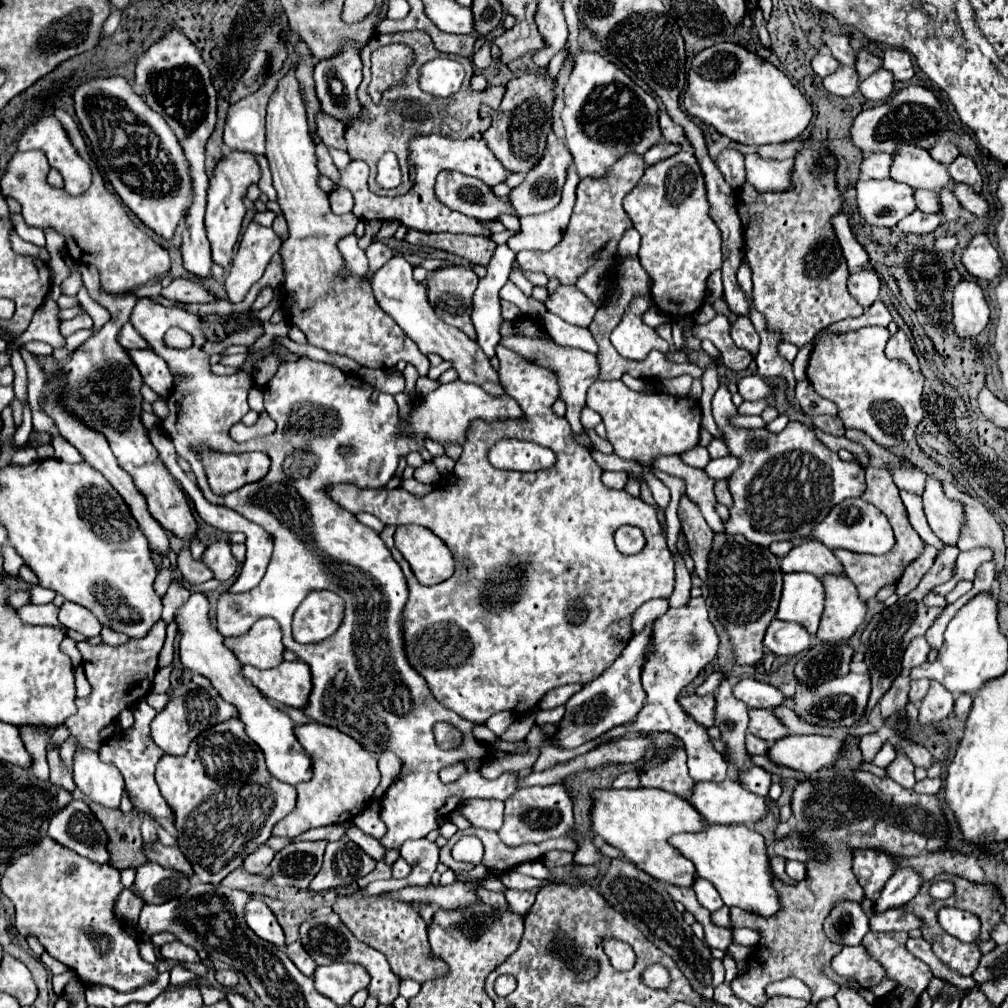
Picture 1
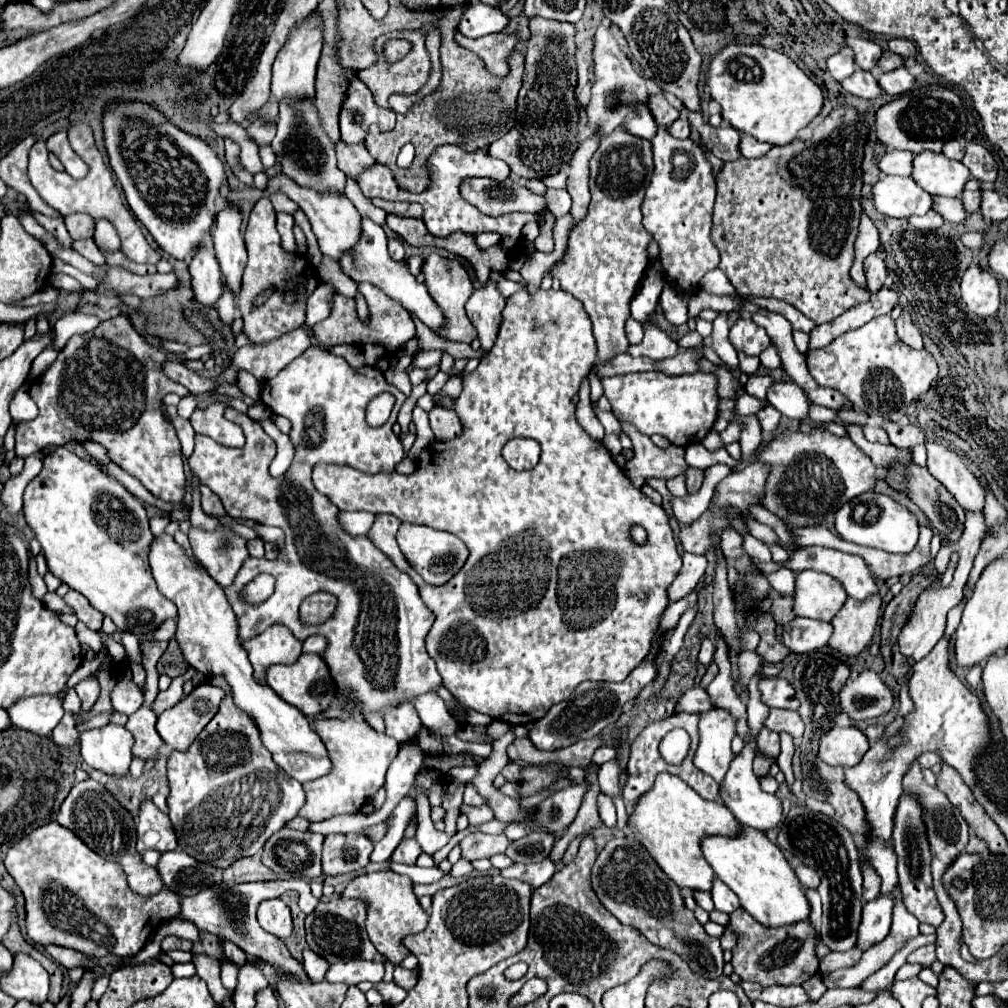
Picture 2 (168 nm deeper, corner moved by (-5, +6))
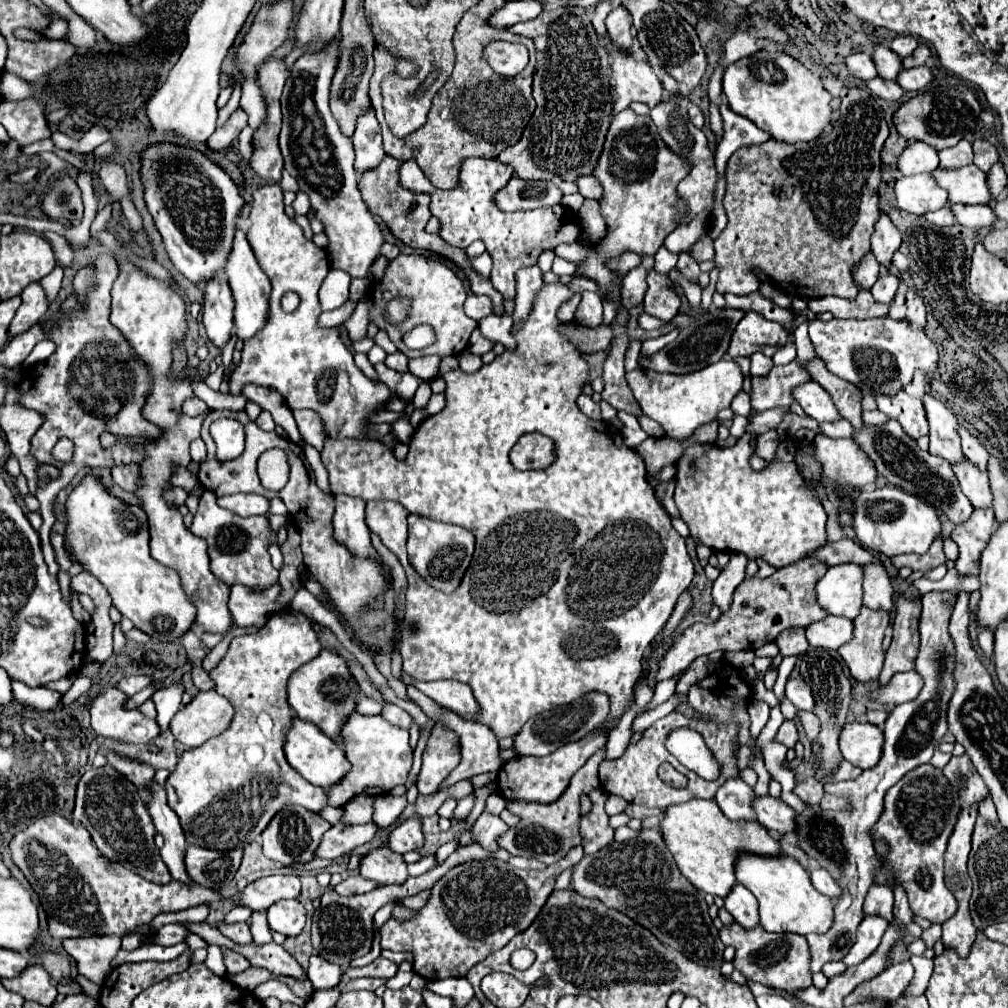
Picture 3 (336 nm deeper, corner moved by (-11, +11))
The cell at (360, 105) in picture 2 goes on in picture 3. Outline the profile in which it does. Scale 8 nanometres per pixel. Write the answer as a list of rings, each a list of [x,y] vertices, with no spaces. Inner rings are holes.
[[[367,109],[367,113],[359,115],[355,133],[353,133],[353,147],[355,147],[355,171],[361,173],[365,169],[373,169],[385,157],[381,145],[381,127],[375,119],[375,111]]]

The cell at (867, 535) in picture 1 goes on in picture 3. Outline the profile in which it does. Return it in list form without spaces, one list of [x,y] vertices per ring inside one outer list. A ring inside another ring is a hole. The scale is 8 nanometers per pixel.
[[[899,487],[861,491],[853,503],[853,529],[857,533],[857,539],[873,553],[883,553],[887,557],[895,557],[901,553],[925,553],[935,535],[939,535],[941,531],[935,509]]]

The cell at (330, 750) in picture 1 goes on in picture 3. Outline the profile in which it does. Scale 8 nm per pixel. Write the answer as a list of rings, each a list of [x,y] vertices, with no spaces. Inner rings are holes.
[[[353,711],[341,729],[339,743],[345,751],[345,757],[351,763],[351,769],[339,783],[327,787],[325,793],[327,793],[329,807],[343,807],[355,795],[363,795],[363,793],[385,795],[395,785],[405,783],[407,773],[413,763],[413,751],[409,747],[409,733],[405,729],[399,729],[387,723],[381,715],[367,717],[367,715],[359,715]]]

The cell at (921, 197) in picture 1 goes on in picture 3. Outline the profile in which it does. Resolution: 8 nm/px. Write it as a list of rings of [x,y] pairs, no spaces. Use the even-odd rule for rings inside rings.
[[[951,205],[947,207],[953,211],[955,221],[963,227],[991,227],[995,221],[995,213],[989,205]]]

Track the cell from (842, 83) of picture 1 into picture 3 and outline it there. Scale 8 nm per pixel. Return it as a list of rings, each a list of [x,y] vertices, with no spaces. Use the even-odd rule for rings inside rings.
[[[875,77],[871,81],[865,81],[865,87],[887,101],[899,101],[903,97],[903,89],[895,81],[883,81],[883,77]]]

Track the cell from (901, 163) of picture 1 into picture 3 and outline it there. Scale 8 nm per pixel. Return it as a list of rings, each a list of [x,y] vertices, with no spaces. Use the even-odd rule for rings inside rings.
[[[965,165],[965,169],[935,169],[931,171],[935,181],[947,189],[949,201],[953,203],[965,203],[965,205],[977,205],[977,203],[989,203],[991,195],[985,183],[985,173],[971,165]]]

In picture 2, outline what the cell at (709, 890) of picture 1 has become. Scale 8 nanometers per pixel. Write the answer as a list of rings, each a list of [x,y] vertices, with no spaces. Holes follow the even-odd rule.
[[[715,878],[711,894],[713,894],[715,910],[719,910],[719,912],[731,914],[733,910],[737,910],[737,908],[741,906],[741,904],[739,904],[739,898],[737,898],[737,894],[735,894],[735,892],[733,892],[733,890],[731,890],[727,884],[723,884],[719,878]]]

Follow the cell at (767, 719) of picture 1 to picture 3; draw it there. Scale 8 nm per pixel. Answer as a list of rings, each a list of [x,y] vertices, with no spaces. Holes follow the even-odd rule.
[[[799,711],[799,719],[801,719],[801,725],[803,725],[807,737],[815,739],[819,735],[819,719],[811,711]]]

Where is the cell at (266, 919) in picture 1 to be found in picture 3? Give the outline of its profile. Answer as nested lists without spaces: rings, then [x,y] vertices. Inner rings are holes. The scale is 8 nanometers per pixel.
[[[283,899],[267,909],[267,919],[271,929],[295,937],[305,927],[305,907],[297,899]]]

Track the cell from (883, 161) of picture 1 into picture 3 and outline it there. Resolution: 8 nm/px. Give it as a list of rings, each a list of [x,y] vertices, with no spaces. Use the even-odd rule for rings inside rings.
[[[909,143],[907,149],[899,155],[899,171],[903,175],[929,173],[939,165],[937,151],[927,143]]]

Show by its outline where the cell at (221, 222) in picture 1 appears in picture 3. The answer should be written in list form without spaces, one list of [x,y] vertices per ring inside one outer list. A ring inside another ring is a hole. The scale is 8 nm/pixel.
[[[241,229],[235,231],[235,239],[233,239],[233,249],[229,253],[227,265],[225,265],[225,275],[227,281],[231,285],[233,291],[233,299],[235,299],[235,333],[239,339],[247,341],[249,337],[255,335],[255,331],[259,331],[267,319],[267,299],[269,299],[269,279],[267,275],[259,269],[257,259],[253,255],[253,249],[245,237],[245,233]]]

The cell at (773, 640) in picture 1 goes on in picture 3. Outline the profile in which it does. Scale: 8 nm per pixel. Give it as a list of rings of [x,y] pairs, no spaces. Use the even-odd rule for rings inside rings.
[[[827,615],[805,627],[805,637],[809,645],[825,649],[839,649],[843,643],[851,639],[851,633],[853,633],[853,621],[833,615]]]

